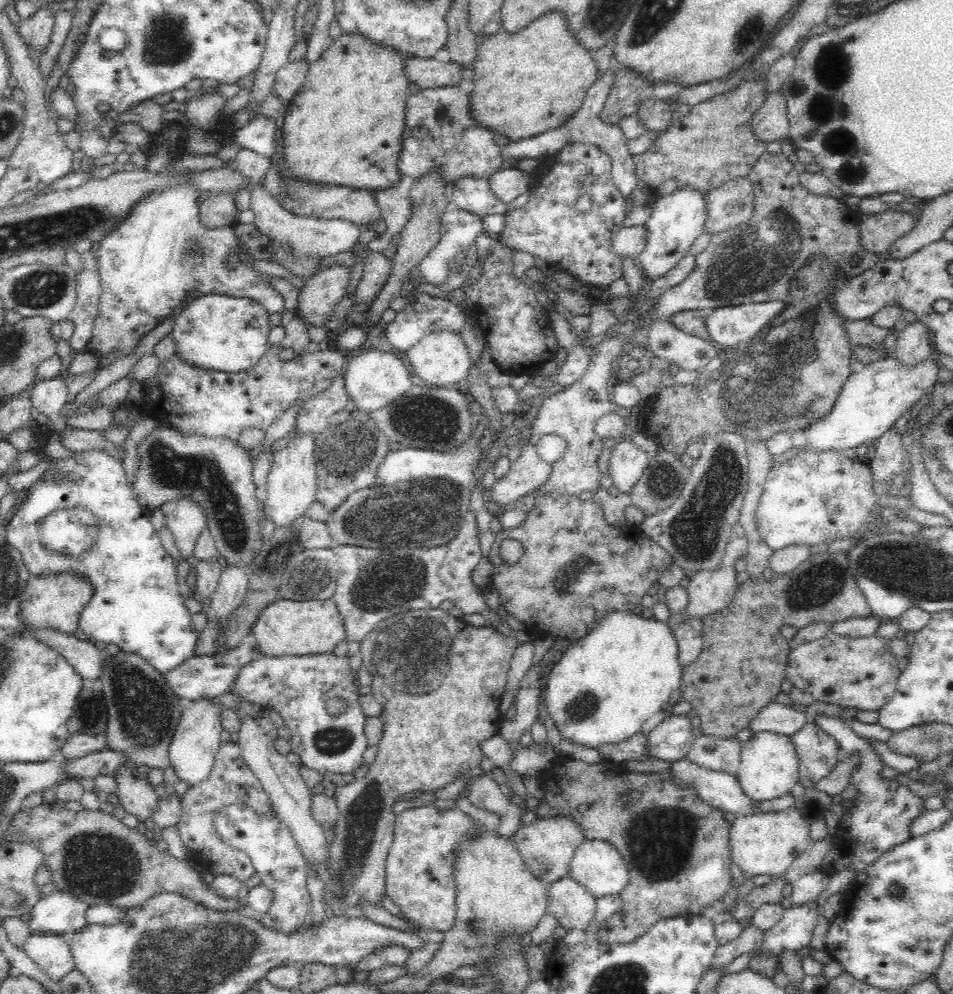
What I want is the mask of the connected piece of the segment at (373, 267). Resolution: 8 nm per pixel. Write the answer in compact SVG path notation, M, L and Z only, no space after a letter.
M361 241L356 242L350 251L355 260L362 263L362 276L354 291L353 304L372 301L388 280L392 259L384 257L382 253L370 251L367 243Z

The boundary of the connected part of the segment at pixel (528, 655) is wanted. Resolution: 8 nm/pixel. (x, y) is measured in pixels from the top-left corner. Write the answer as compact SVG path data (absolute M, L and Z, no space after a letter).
M533 640L518 644L513 659L510 661L509 678L498 704L501 718L506 717L508 708L512 704L512 698L514 698L514 692L518 690L518 683L521 682L527 670L532 666L532 660L534 660Z

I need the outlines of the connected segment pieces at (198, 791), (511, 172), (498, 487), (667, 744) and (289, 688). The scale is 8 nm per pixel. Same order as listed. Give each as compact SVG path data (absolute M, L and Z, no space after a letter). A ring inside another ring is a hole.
M232 741L221 742L210 774L206 780L190 787L181 798L182 815L177 826L180 839L205 871L214 876L226 874L240 882L246 881L255 875L251 859L247 854L222 841L222 838L216 833L216 819L224 808L228 808L231 804L240 803L247 804L256 813L272 815L270 799L268 799L268 795L258 777L245 763L238 743Z
M502 169L495 172L491 183L495 197L502 202L509 203L528 192L531 176L530 173L520 169Z
M523 445L521 455L501 480L489 489L491 501L507 509L524 494L543 486L551 476L551 466L538 457L534 445Z
M668 712L664 720L647 733L649 755L666 761L686 757L695 739L690 719L691 714L673 715Z
M331 652L308 656L260 656L256 660L250 660L240 669L233 684L233 692L249 700L254 706L258 704L261 707L272 706L282 716L288 730L290 730L291 752L298 754L300 764L304 764L304 766L316 770L322 775L325 772L333 772L334 774L354 773L356 768L362 766L362 754L369 744L366 742L364 734L366 715L362 712L358 702L358 698L361 696L358 693L359 684L350 672L348 664L350 661L346 655L336 656ZM335 696L343 698L347 707L344 713L331 716L326 709L326 702Z

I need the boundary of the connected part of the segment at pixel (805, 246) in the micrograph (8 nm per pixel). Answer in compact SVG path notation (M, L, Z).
M766 151L762 154L761 158L757 160L757 163L753 166L753 169L748 174L749 179L753 184L753 191L755 194L755 209L753 215L750 217L747 223L739 224L737 227L732 229L728 229L716 234L713 234L710 237L708 246L702 251L702 253L697 254L694 260L694 268L688 272L688 276L682 280L682 282L678 282L678 284L674 284L672 288L668 288L666 292L663 292L653 306L646 310L644 314L641 314L638 318L638 329L650 330L652 328L651 324L653 322L659 321L660 319L665 319L666 317L670 317L677 312L682 312L690 309L712 309L712 308L720 308L720 306L736 306L738 304L744 303L763 303L766 301L784 301L786 300L786 292L788 292L788 288L790 288L790 280L792 280L792 276L794 276L794 272L810 258L810 256L816 256L816 254L821 254L821 256L827 256L828 260L831 260L833 264L837 264L839 266L839 270L841 272L845 272L845 274L849 274L849 276L855 277L857 274L876 266L882 259L879 255L874 253L864 252L864 249L858 245L858 229L857 221L859 218L859 212L855 208L850 208L845 205L843 199L834 199L832 197L820 196L811 193L808 189L805 189L801 182L799 181L799 174L794 171L794 158L791 156L786 156L784 153L779 152L776 154L770 154Z

